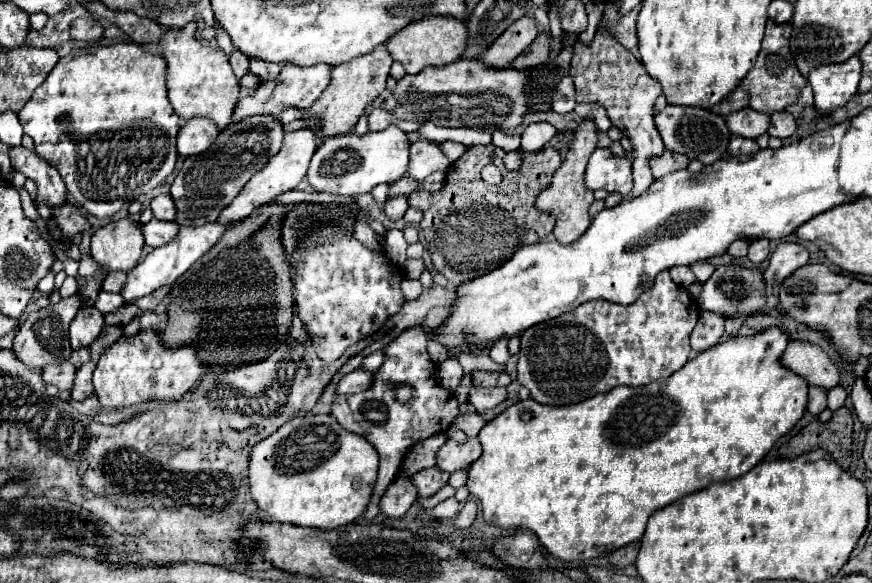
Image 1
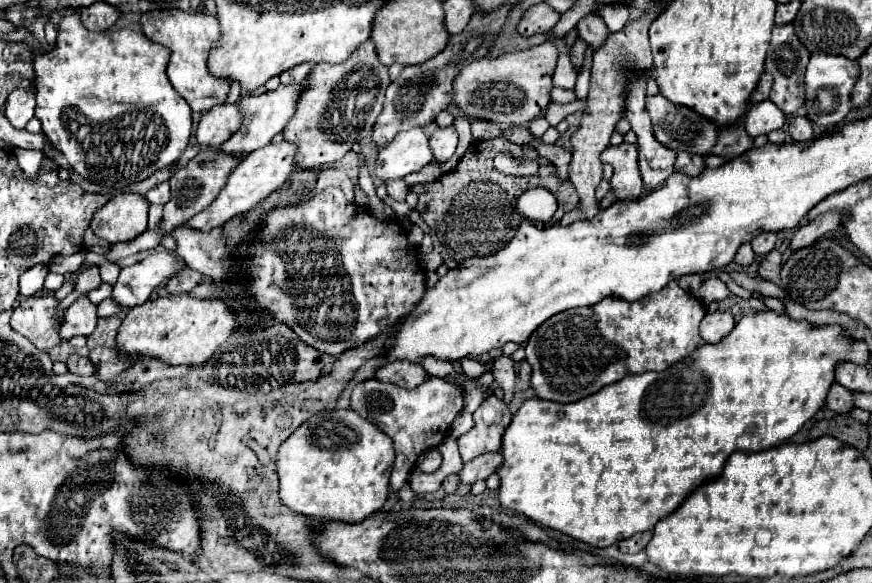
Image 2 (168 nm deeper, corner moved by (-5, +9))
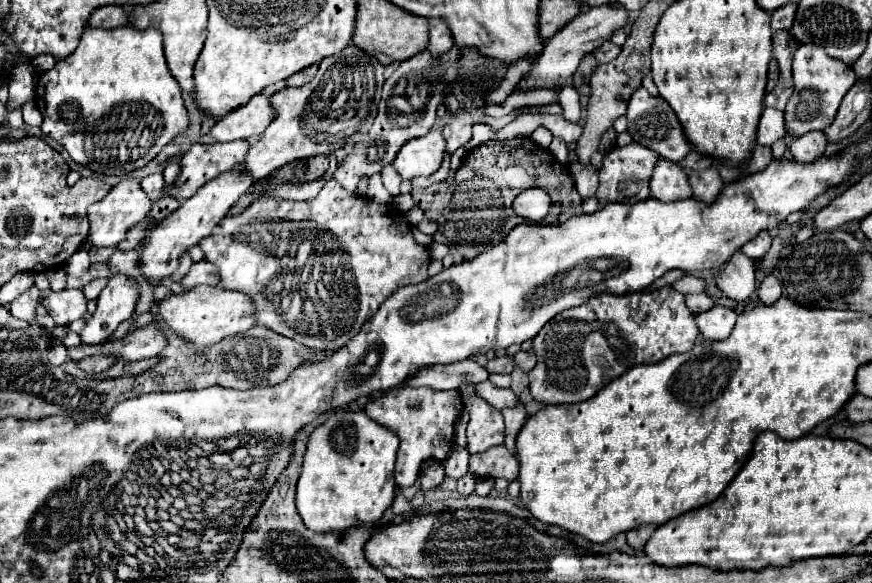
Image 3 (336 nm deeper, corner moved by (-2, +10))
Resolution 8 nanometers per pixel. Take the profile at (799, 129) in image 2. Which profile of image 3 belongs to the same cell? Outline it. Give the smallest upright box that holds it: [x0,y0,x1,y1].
[790,132,826,162]

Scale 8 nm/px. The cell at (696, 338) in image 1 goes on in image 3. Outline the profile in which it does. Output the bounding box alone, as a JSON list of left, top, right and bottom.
[696,306,736,342]

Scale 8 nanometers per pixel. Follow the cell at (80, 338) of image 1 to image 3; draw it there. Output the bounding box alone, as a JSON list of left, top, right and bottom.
[42,290,86,326]

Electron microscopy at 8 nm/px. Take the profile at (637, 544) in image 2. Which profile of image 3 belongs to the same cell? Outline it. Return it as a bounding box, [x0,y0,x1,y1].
[626,526,656,550]

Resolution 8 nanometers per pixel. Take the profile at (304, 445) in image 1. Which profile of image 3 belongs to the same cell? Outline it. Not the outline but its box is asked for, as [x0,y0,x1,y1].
[296,408,398,532]

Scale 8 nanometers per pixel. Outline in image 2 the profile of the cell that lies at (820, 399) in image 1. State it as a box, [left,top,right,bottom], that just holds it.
[827,383,855,413]

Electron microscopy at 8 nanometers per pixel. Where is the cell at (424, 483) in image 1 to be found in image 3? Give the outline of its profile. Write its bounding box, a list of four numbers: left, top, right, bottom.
[456,474,476,496]

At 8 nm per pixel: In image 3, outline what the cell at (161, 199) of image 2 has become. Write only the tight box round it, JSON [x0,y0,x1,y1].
[142,174,164,200]

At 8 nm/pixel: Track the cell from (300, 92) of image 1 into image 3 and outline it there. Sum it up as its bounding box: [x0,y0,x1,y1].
[168,140,248,200]

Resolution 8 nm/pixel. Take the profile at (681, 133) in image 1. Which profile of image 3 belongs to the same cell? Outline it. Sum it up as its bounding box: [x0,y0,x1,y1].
[626,88,692,162]

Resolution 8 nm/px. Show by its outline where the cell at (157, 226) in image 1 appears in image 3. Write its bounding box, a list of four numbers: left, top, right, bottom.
[198,180,430,354]

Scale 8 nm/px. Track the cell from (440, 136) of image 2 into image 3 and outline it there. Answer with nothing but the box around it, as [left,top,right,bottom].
[442,112,474,152]

